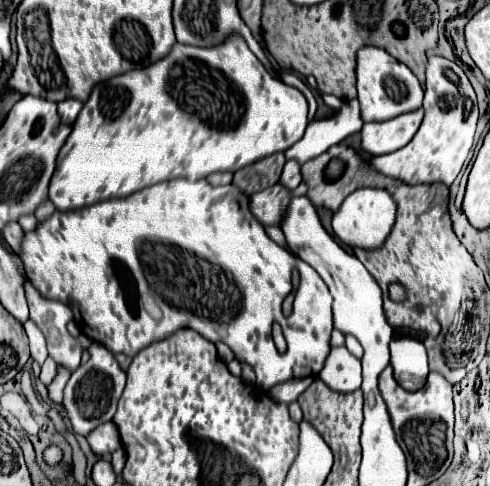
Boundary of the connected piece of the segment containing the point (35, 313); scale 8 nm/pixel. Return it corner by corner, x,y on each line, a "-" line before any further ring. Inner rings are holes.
30,281
24,283
30,317
38,321
38,327
46,335
48,353
56,363
66,363
72,371
80,365
82,351
92,345
92,339
74,339
66,325
72,319
72,309
56,299
43,298

